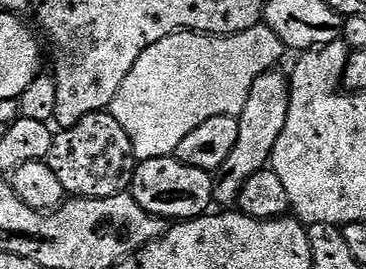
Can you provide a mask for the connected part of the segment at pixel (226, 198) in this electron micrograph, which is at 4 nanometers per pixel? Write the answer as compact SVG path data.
M270 71L259 75L251 87L251 95L247 95L247 103L243 103L239 123L239 139L227 155L227 163L219 167L213 174L213 200L218 206L236 206L239 191L243 191L247 179L272 162L275 143L279 143L279 135L283 135L283 123L287 123L289 110L289 78L281 71Z

